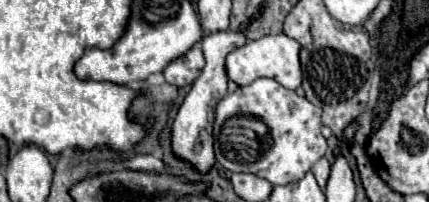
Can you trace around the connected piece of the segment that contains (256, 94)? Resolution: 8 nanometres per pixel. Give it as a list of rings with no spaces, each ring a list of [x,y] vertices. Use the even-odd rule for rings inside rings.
[[[260,78],[248,86],[240,86],[234,94],[224,96],[218,106],[216,106],[216,120],[214,120],[214,152],[216,152],[216,162],[230,170],[230,172],[246,172],[246,174],[256,174],[264,180],[268,180],[270,184],[290,184],[300,180],[314,162],[318,162],[328,144],[326,138],[322,136],[322,120],[320,120],[322,110],[318,106],[314,106],[312,102],[308,102],[306,98],[300,98],[294,90],[288,90],[284,86],[280,86],[276,80],[270,78]],[[242,116],[252,116],[256,120],[260,120],[268,130],[264,136],[256,136],[250,130],[246,130],[242,126]]]

